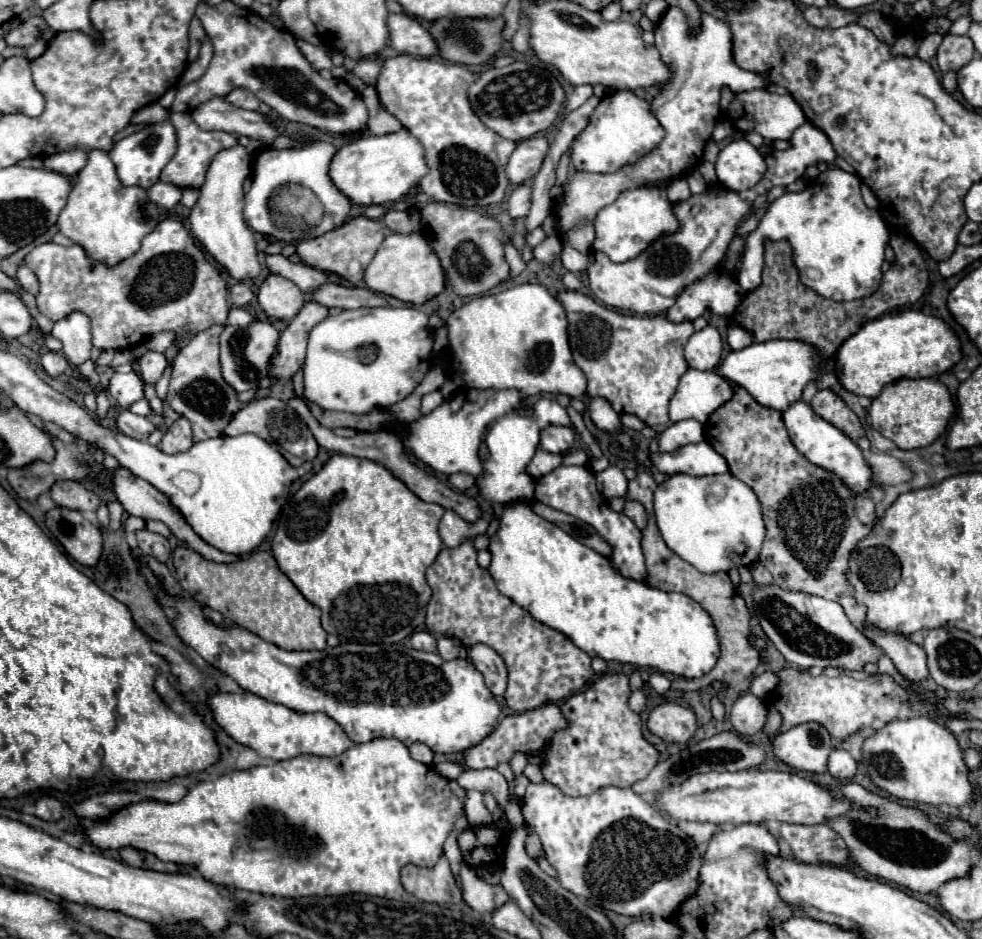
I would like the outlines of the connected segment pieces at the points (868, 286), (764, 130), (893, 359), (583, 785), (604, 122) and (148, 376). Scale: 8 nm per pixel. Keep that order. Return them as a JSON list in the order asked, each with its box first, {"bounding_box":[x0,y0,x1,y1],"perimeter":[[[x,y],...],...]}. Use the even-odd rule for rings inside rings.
[{"bounding_box":[738,167,890,301],"perimeter":[[[830,167],[818,175],[818,183],[806,187],[798,193],[784,193],[774,203],[770,203],[756,231],[746,237],[742,267],[738,271],[738,285],[744,291],[752,291],[760,283],[760,273],[764,265],[764,239],[786,239],[794,251],[794,263],[800,271],[800,279],[806,287],[814,289],[818,295],[824,295],[832,301],[852,301],[866,295],[872,295],[882,281],[882,263],[884,263],[884,247],[890,241],[890,231],[878,211],[868,209],[862,201],[860,179],[854,173],[848,173],[838,167]],[[810,269],[810,277],[804,273]]]},{"bounding_box":[726,89,806,141],"perimeter":[[[752,89],[752,91],[744,91],[744,93],[734,93],[734,97],[726,109],[726,115],[738,131],[742,131],[742,133],[754,131],[754,133],[760,133],[768,141],[790,139],[792,133],[800,125],[806,123],[804,111],[800,109],[800,105],[794,101],[792,95],[770,93],[768,89]]]},{"bounding_box":[838,309,960,399],"perimeter":[[[900,309],[864,323],[858,333],[842,343],[838,351],[840,383],[852,393],[872,399],[892,381],[902,377],[938,377],[960,359],[960,339],[944,319],[928,317],[916,309]]]},{"bounding_box":[542,673,658,797],"perimeter":[[[604,673],[596,677],[582,693],[574,693],[568,697],[560,711],[564,713],[564,719],[568,725],[552,735],[552,739],[544,747],[544,763],[542,763],[542,775],[548,783],[556,785],[564,795],[578,797],[578,795],[590,795],[598,791],[600,787],[632,787],[636,781],[644,779],[658,761],[658,751],[652,743],[648,743],[642,735],[642,721],[640,715],[630,711],[628,707],[630,687],[628,677],[624,673]]]},{"bounding_box":[570,91,664,173],"perimeter":[[[614,91],[600,101],[600,105],[590,115],[586,129],[580,131],[580,135],[574,139],[570,161],[578,171],[614,173],[626,163],[634,163],[644,153],[652,151],[662,137],[664,129],[652,115],[650,103],[646,99],[636,97],[632,91]]]},{"bounding_box":[138,351,166,385],"perimeter":[[[148,351],[146,355],[142,355],[138,359],[138,365],[140,365],[140,375],[142,375],[142,381],[148,383],[148,385],[156,385],[156,381],[162,377],[164,369],[166,369],[166,359],[162,353],[156,353],[156,351]]]}]

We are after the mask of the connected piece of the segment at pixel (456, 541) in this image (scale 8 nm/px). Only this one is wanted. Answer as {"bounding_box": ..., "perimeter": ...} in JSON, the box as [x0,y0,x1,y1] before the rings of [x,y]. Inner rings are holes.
{"bounding_box":[440,511,488,547],"perimeter":[[[446,511],[442,521],[440,521],[440,537],[444,547],[458,547],[460,543],[474,539],[476,535],[486,533],[488,523],[486,521],[476,521],[476,523],[468,523],[464,521],[458,513],[454,511]]]}

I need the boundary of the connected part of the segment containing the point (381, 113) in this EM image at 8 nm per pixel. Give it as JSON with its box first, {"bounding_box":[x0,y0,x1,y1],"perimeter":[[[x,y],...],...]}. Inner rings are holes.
{"bounding_box":[362,85,402,135],"perimeter":[[[368,85],[362,93],[372,93],[372,97],[364,95],[364,103],[368,107],[368,125],[366,131],[372,135],[388,135],[388,133],[398,133],[402,129],[400,121],[392,117],[378,101],[378,93],[372,85]]]}

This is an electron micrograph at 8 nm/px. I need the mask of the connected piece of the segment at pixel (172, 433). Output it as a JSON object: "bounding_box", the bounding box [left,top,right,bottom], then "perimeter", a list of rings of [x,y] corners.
{"bounding_box":[160,417,192,455],"perimeter":[[[180,417],[178,421],[174,421],[168,431],[164,433],[162,437],[162,443],[160,443],[160,451],[168,453],[168,455],[174,455],[174,453],[180,453],[180,451],[186,451],[192,447],[192,427],[190,427],[190,421]]]}

